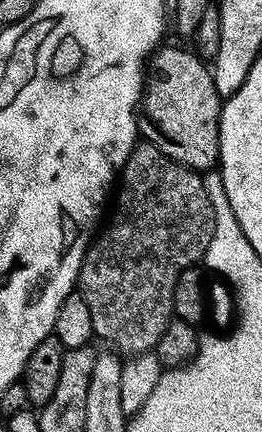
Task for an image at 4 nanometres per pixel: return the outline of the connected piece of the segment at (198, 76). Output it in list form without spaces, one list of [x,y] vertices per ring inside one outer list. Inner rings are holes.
[[[162,46],[153,52],[147,63],[145,90],[139,104],[140,138],[146,143],[154,143],[163,153],[167,153],[167,157],[179,161],[184,167],[192,167],[198,173],[208,172],[218,166],[221,158],[219,125],[222,106],[223,99],[215,89],[212,70],[192,50]]]

